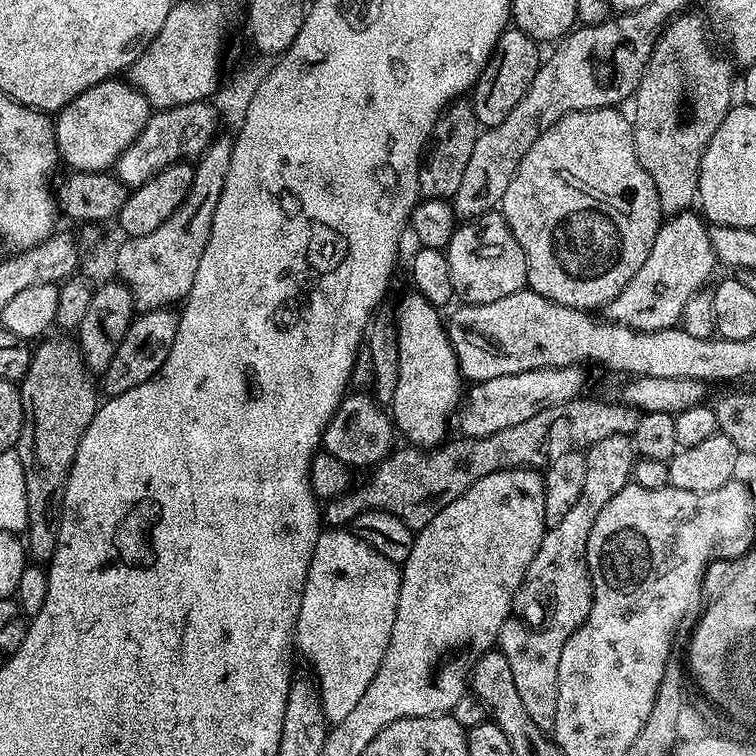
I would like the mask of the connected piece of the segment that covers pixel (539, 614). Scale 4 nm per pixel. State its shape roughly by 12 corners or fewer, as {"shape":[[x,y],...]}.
{"shape":[[611,436],[548,528],[502,622],[526,714],[551,733],[562,646],[592,609],[588,539],[633,479]]}

